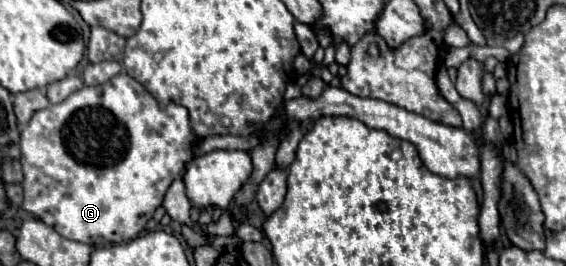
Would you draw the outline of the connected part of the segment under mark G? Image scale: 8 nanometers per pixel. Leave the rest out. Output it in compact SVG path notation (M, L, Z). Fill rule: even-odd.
M120 72L118 76L110 78L108 82L100 84L100 86L84 86L76 94L70 94L64 102L50 104L48 108L38 110L32 116L28 126L22 130L22 138L20 138L20 152L22 152L20 164L22 164L22 172L24 172L24 184L22 184L24 204L22 204L22 208L32 212L36 218L40 218L48 226L52 226L58 234L62 234L70 240L78 240L78 242L84 242L90 246L128 242L128 240L138 236L138 232L144 228L144 224L152 218L154 210L162 204L168 186L184 172L184 166L194 158L196 146L198 146L198 138L190 128L190 116L188 116L188 110L184 106L171 103L166 108L160 108L158 102L154 100L154 96L148 94L148 90L144 90L144 86L140 82L136 82L132 76Z

